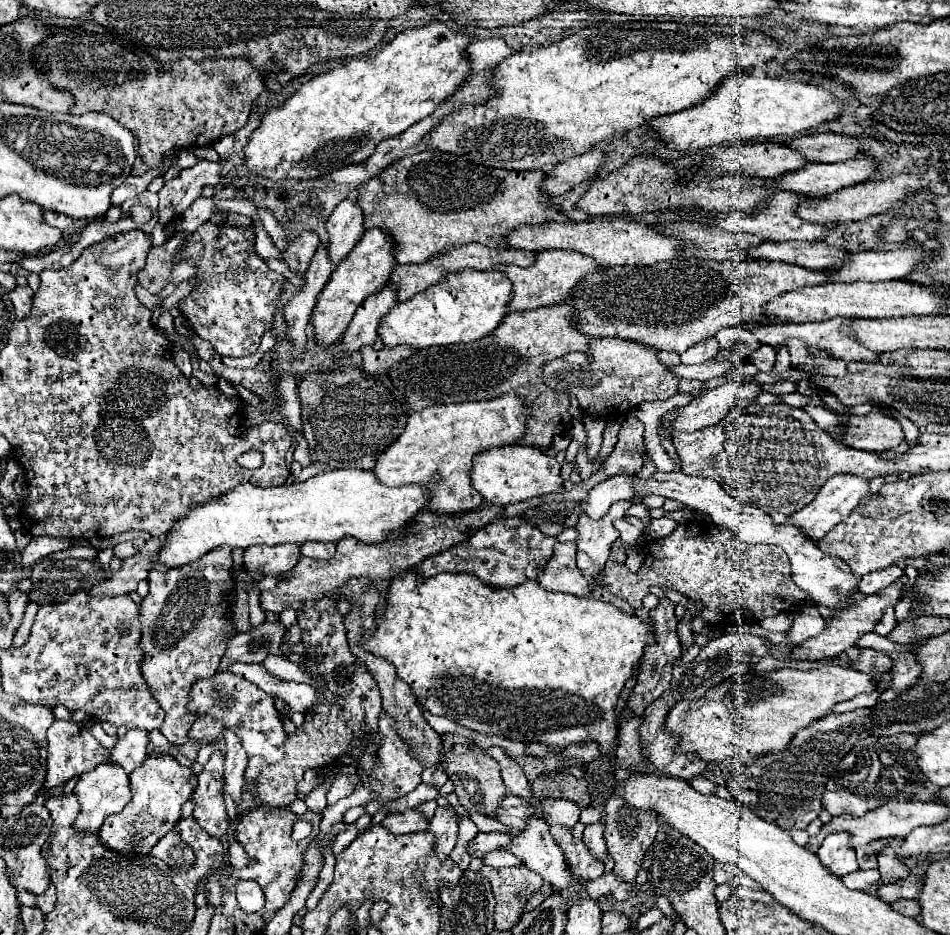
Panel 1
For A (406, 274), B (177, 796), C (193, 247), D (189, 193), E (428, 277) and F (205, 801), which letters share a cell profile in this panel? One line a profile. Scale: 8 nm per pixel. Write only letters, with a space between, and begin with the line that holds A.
A E
B
C
D
F

